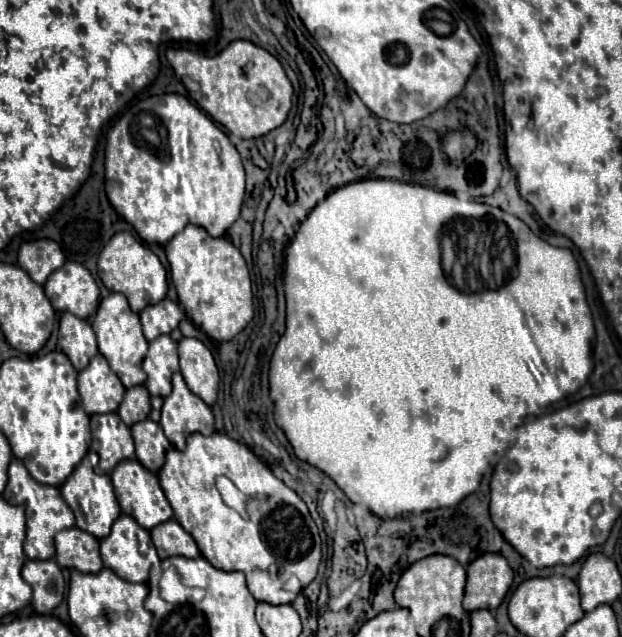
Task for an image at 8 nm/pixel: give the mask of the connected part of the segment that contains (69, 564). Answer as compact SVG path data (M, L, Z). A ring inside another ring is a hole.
M76 526L64 528L54 536L54 544L54 558L62 568L76 568L86 574L96 574L102 570L98 540L92 534Z

